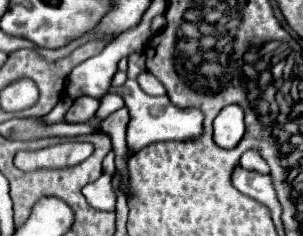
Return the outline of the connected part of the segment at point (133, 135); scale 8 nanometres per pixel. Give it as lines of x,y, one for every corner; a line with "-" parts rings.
135,52
128,57
127,80
121,87
111,86
108,90
120,94
127,107
130,120
127,125
126,143
130,152
138,152
140,148
166,142
166,140
192,140
202,134
202,112
196,108
180,110
168,98
154,98
140,90
136,76
146,70
146,56
144,53

